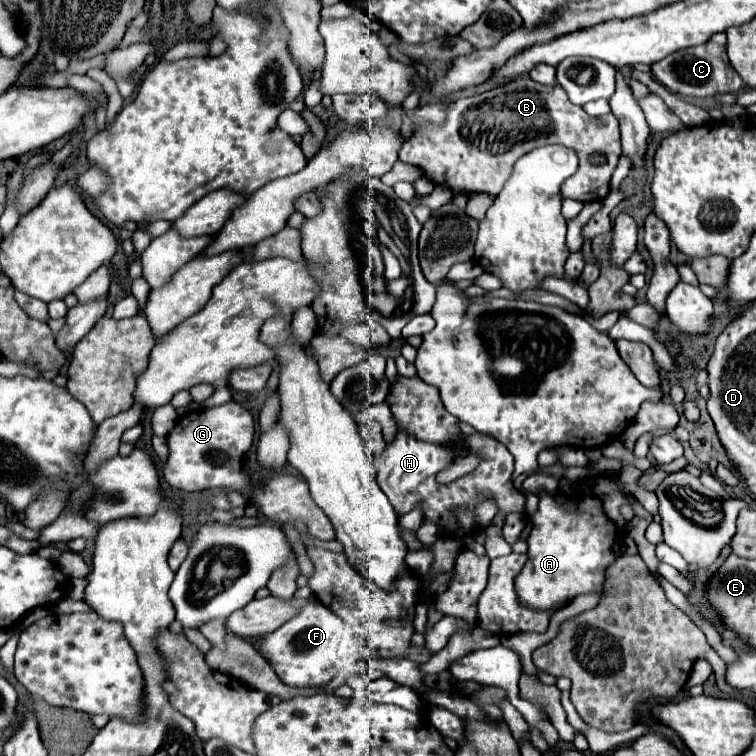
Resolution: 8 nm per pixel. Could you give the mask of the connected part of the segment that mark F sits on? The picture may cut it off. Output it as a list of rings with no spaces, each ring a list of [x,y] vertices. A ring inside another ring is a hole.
[[[305,603],[305,607],[281,625],[277,631],[267,633],[261,639],[259,653],[267,659],[267,663],[273,667],[277,677],[291,687],[315,687],[315,685],[327,685],[337,673],[337,647],[343,631],[343,621],[321,603]],[[317,663],[329,663],[329,665],[317,665]]]

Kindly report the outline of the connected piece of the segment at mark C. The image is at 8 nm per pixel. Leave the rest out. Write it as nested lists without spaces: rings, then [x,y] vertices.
[[[717,33],[707,45],[681,49],[653,63],[651,75],[671,93],[685,95],[685,97],[709,97],[717,93],[737,93],[739,89],[747,87],[743,79],[735,73],[735,69],[729,67],[729,61],[725,57],[725,35],[723,33]]]

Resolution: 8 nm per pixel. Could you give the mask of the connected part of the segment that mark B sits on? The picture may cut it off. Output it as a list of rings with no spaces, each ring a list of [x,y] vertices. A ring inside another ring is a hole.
[[[529,75],[515,77],[491,91],[471,97],[455,97],[447,105],[447,119],[441,125],[423,123],[415,129],[413,137],[403,143],[399,159],[411,163],[433,179],[437,185],[453,191],[483,191],[497,195],[513,173],[519,157],[543,145],[565,145],[579,157],[579,169],[561,185],[561,195],[591,203],[603,201],[609,193],[609,181],[621,157],[619,123],[613,113],[591,117],[583,107],[575,107],[563,87],[535,83]],[[605,153],[609,161],[591,165],[589,155]]]

